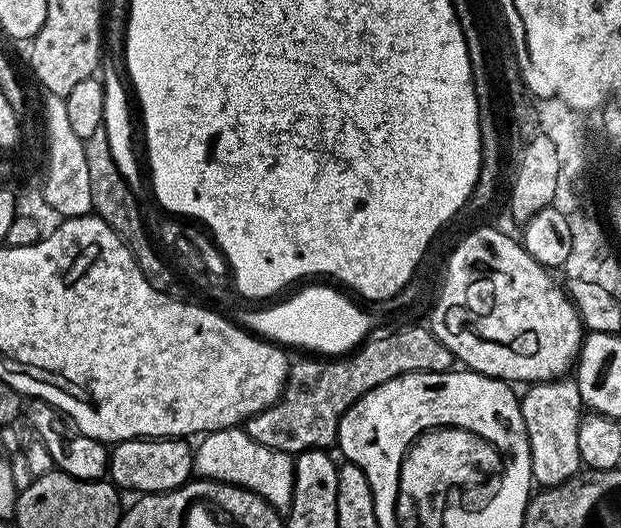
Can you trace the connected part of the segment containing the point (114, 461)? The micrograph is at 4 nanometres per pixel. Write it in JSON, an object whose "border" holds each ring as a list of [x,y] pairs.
{"border":[[[185,439],[121,440],[109,449],[108,476],[119,489],[131,488],[134,494],[171,492],[191,479],[194,469],[194,449]]]}

